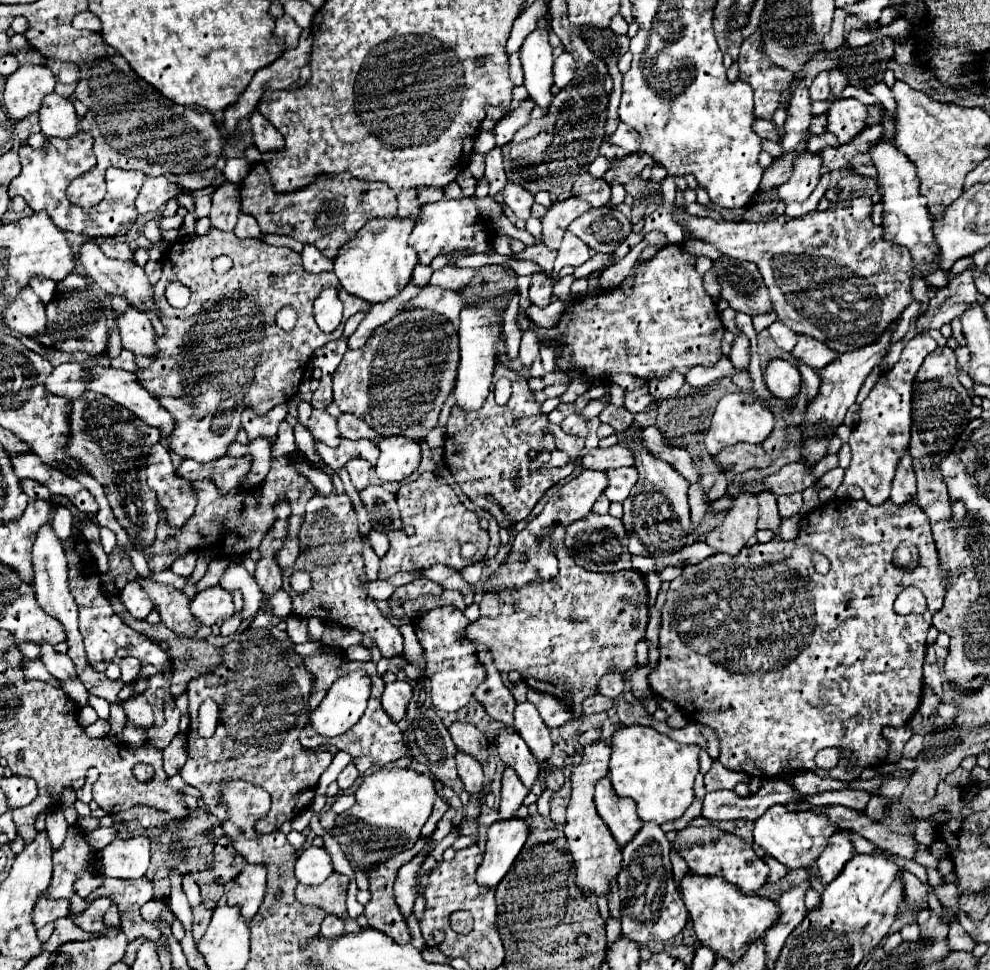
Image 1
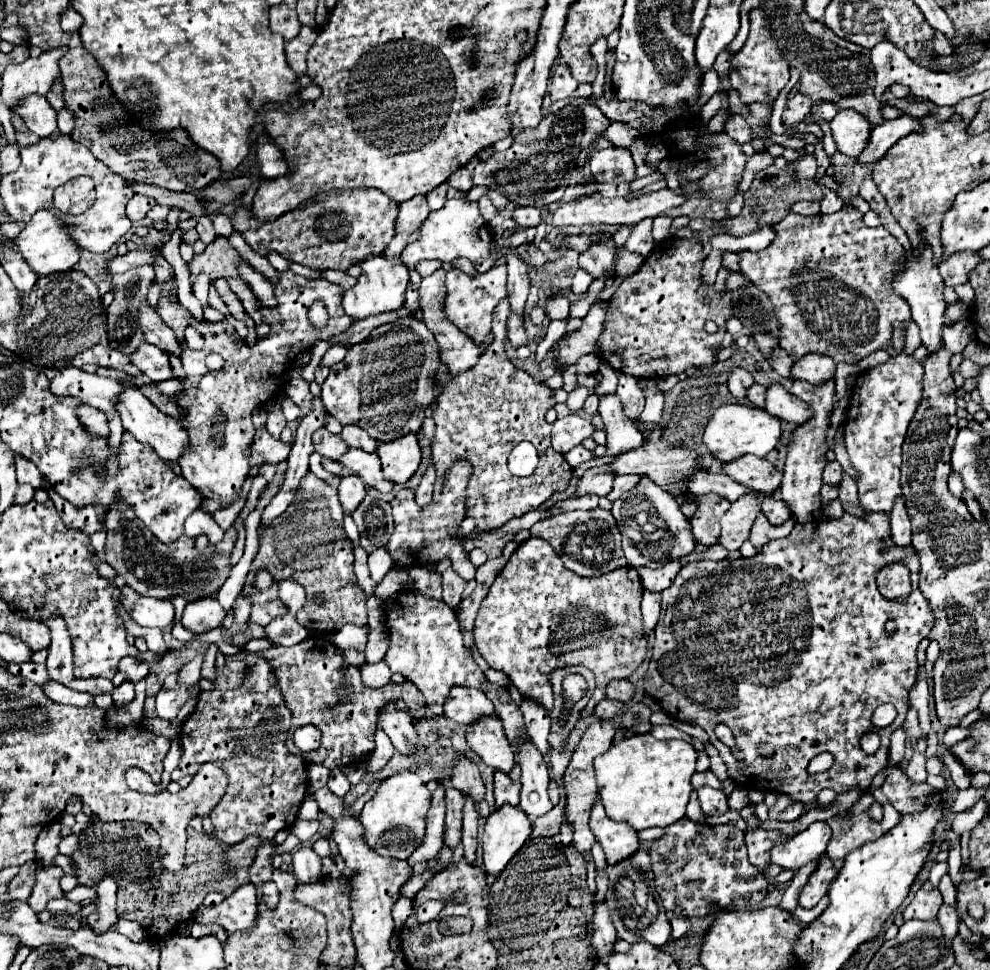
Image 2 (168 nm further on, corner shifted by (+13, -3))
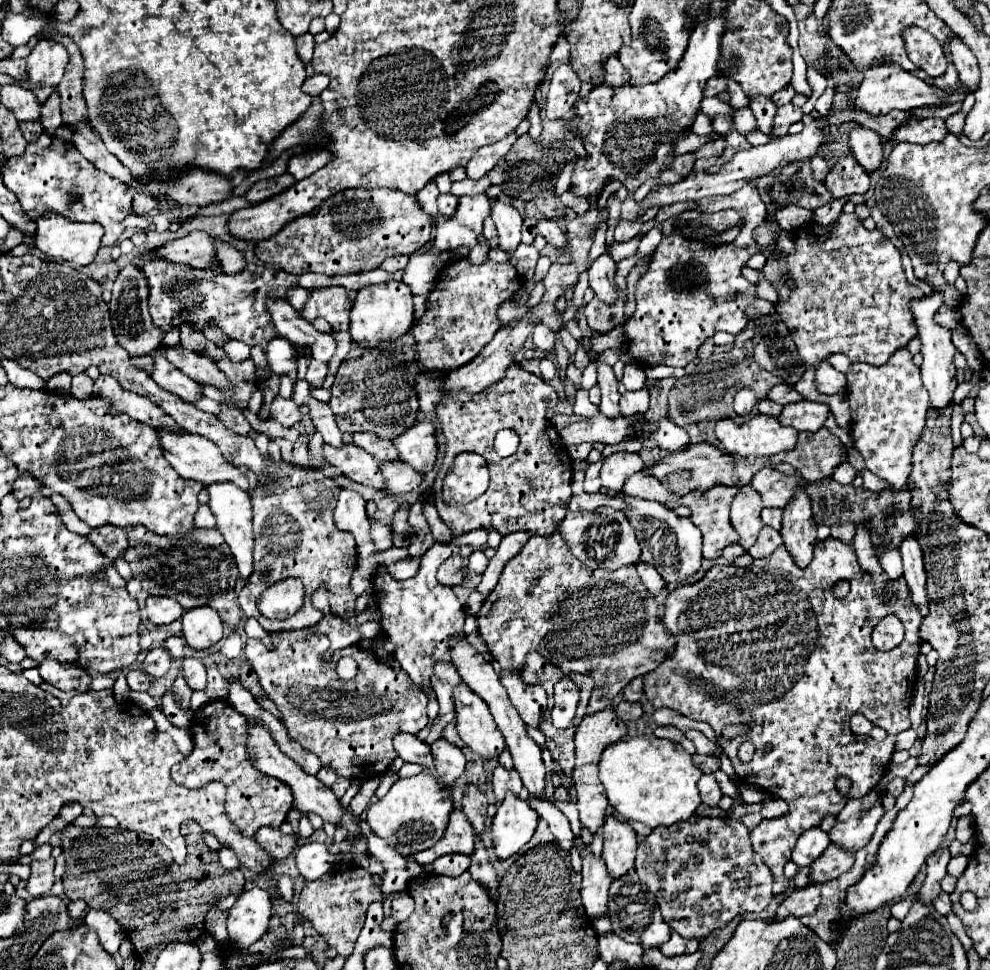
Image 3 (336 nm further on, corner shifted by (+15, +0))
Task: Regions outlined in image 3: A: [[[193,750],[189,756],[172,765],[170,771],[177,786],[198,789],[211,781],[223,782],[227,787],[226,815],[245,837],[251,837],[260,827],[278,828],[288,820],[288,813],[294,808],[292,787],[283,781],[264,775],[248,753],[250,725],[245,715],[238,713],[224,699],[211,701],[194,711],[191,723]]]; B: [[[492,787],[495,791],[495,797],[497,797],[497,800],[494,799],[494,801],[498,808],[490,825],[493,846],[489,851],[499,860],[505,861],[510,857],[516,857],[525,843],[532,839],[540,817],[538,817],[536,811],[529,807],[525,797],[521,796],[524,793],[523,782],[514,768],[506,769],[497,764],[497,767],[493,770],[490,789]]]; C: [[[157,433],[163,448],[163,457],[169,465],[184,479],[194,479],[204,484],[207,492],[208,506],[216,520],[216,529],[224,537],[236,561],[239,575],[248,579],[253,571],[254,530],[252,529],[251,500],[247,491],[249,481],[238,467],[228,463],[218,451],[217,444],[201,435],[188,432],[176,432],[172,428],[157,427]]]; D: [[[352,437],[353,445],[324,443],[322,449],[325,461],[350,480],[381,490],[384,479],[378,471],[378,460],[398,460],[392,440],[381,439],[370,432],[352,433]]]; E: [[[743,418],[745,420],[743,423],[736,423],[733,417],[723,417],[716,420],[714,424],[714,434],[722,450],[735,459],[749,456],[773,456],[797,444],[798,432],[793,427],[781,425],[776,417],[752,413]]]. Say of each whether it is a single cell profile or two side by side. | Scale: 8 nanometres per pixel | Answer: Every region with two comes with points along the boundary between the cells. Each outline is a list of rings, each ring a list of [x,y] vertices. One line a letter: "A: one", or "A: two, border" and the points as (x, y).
A: one
B: two, border (520, 796), (508, 792), (497, 803)
C: two, border (205, 485), (226, 479), (234, 482), (246, 492)
D: two, border (353, 444), (357, 444), (377, 460)
E: one

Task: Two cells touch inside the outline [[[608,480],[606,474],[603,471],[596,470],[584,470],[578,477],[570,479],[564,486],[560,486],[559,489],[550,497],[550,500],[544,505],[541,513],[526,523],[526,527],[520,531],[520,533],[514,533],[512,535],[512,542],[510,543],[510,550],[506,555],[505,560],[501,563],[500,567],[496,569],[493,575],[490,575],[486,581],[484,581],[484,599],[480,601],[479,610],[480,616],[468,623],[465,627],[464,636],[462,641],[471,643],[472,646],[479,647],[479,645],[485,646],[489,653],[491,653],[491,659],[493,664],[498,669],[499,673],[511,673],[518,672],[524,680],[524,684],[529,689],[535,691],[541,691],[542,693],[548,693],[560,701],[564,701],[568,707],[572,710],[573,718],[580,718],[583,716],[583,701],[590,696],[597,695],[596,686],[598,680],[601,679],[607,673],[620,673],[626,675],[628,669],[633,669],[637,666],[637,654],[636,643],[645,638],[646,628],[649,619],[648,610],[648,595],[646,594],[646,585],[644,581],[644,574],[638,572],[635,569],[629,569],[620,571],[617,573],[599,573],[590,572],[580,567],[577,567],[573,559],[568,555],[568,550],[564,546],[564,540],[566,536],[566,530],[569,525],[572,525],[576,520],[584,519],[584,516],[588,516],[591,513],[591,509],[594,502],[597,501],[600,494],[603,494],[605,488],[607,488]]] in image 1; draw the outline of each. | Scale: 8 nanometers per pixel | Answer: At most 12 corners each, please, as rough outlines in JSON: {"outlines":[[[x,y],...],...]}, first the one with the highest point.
{"outlines":[[[584,470],[512,535],[485,593],[554,579],[553,548],[591,513],[607,476]],[[644,574],[485,593],[462,641],[573,718],[637,666]]]}

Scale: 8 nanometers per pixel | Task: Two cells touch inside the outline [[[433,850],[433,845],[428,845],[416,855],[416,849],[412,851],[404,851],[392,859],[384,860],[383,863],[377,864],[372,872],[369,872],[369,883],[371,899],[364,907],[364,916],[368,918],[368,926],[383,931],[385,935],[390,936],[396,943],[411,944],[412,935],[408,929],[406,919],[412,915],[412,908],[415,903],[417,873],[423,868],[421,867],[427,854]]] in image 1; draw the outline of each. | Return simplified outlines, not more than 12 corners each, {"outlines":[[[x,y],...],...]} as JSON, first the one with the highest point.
{"outlines":[[[428,845],[411,861],[400,867],[393,883],[396,905],[404,919],[412,915],[417,873]],[[416,849],[384,860],[369,872],[368,926],[411,944],[393,883]]]}

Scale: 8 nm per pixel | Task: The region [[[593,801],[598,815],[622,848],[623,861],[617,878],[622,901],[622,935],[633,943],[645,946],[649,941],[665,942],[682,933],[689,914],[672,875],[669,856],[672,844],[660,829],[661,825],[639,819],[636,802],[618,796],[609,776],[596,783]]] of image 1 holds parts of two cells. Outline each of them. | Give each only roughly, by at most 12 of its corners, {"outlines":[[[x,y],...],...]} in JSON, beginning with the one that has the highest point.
{"outlines":[[[609,776],[593,801],[624,848],[643,824],[636,802],[618,796]],[[661,825],[622,848],[621,931],[641,946],[682,933]]]}

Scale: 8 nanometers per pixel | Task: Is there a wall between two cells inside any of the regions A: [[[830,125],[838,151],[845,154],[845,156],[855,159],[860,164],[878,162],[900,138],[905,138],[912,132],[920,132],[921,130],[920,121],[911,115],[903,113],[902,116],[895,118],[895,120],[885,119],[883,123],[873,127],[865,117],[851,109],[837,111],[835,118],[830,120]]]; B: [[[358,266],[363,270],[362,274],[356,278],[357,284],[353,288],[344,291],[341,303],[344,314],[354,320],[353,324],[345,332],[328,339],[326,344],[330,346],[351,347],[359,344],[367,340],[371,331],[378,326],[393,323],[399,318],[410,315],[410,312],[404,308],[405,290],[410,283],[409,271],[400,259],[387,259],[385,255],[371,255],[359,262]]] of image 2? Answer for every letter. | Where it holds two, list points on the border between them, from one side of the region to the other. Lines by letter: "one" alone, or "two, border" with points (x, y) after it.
A: two, border (873, 127), (866, 145), (856, 159)
B: two, border (403, 307), (395, 309), (390, 313), (383, 312), (354, 321)

